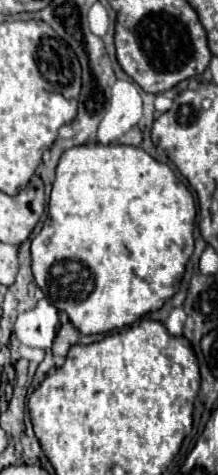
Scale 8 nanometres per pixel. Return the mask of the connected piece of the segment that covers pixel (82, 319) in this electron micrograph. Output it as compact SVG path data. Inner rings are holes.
M83 144L61 154L49 216L31 242L33 276L47 300L63 310L81 334L105 334L159 310L171 298L193 254L195 200L175 172L145 150L125 144Z

